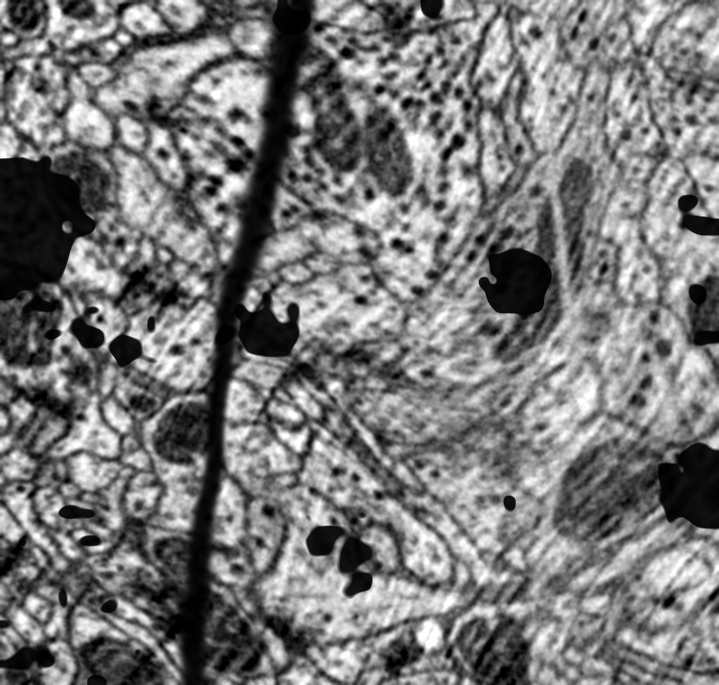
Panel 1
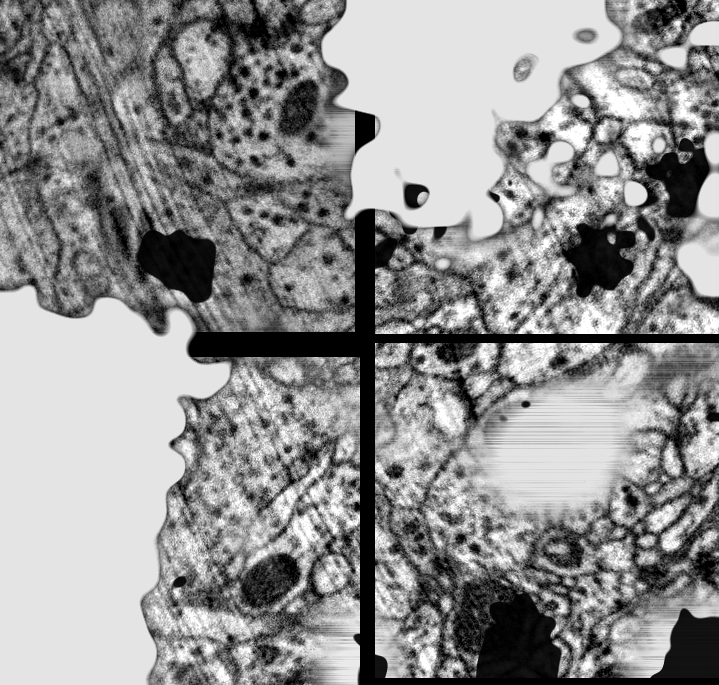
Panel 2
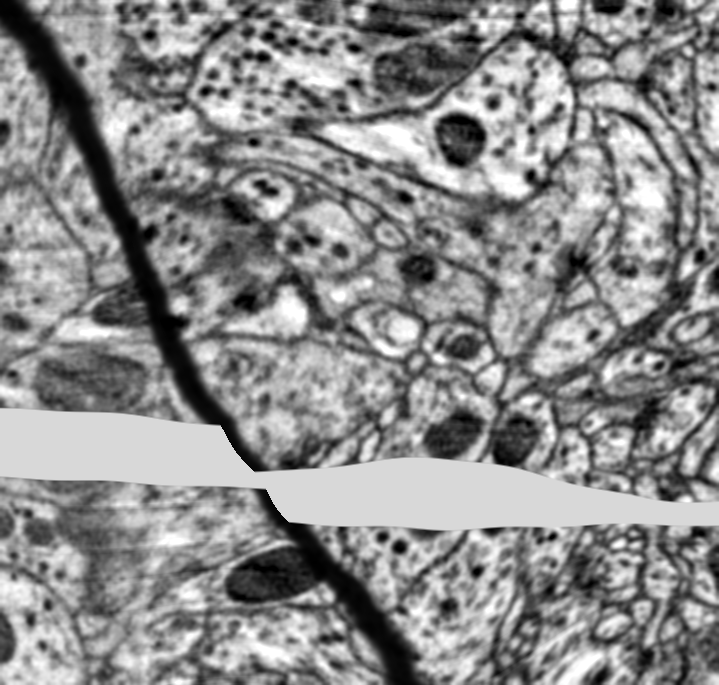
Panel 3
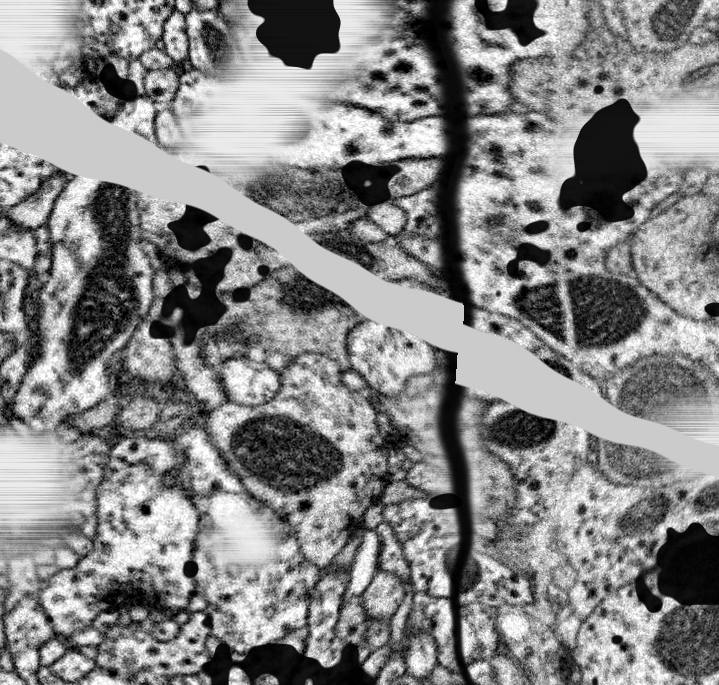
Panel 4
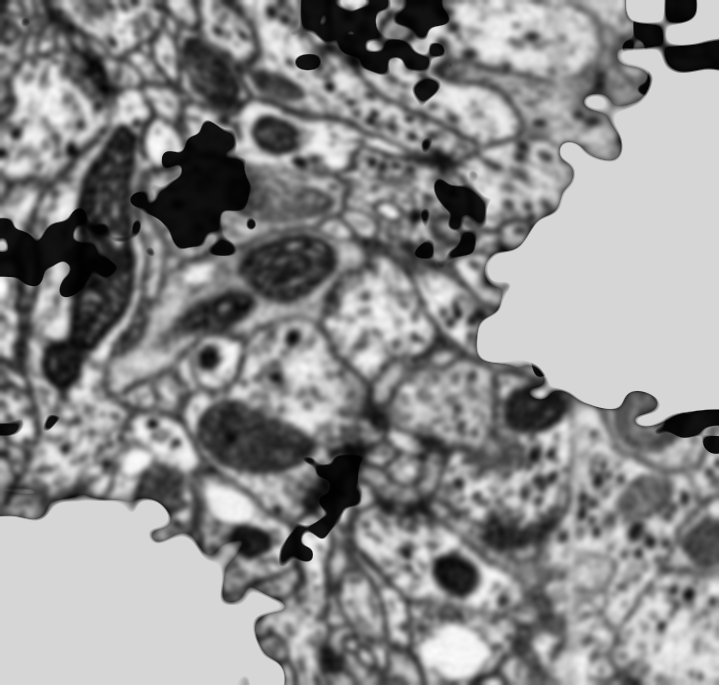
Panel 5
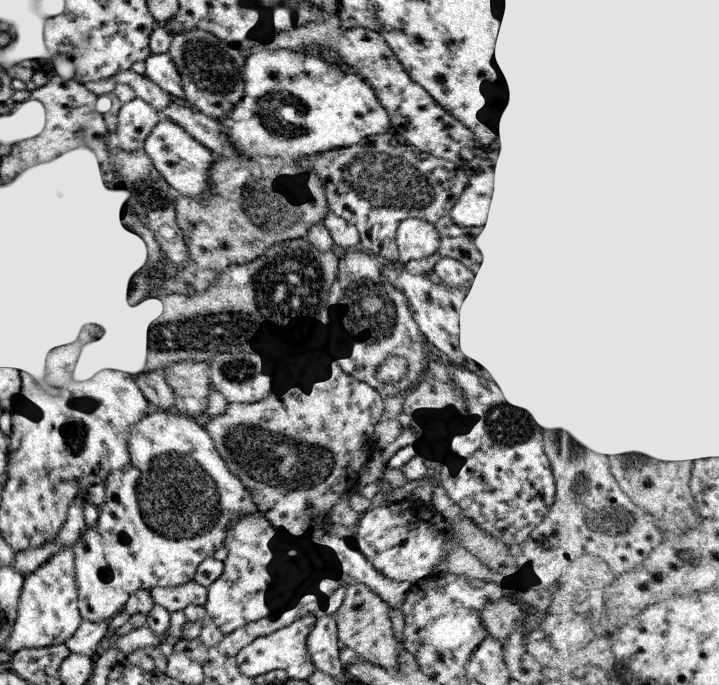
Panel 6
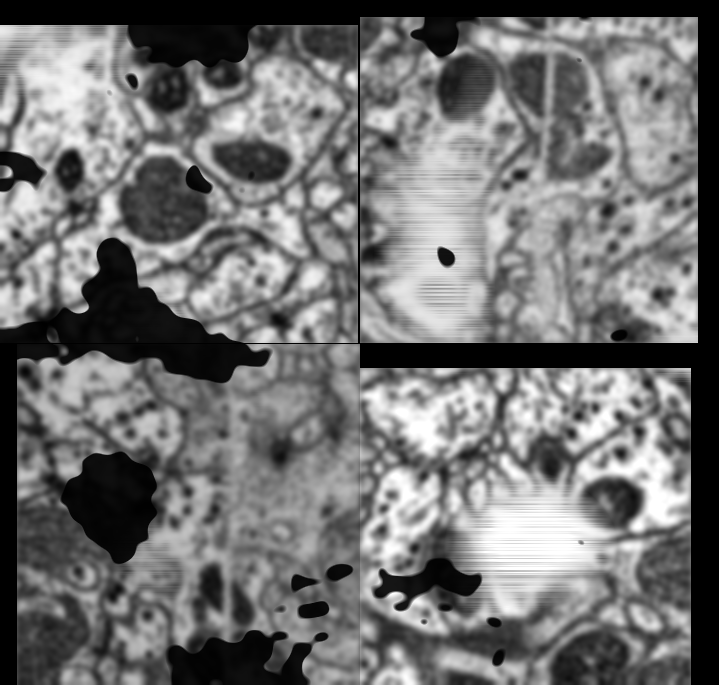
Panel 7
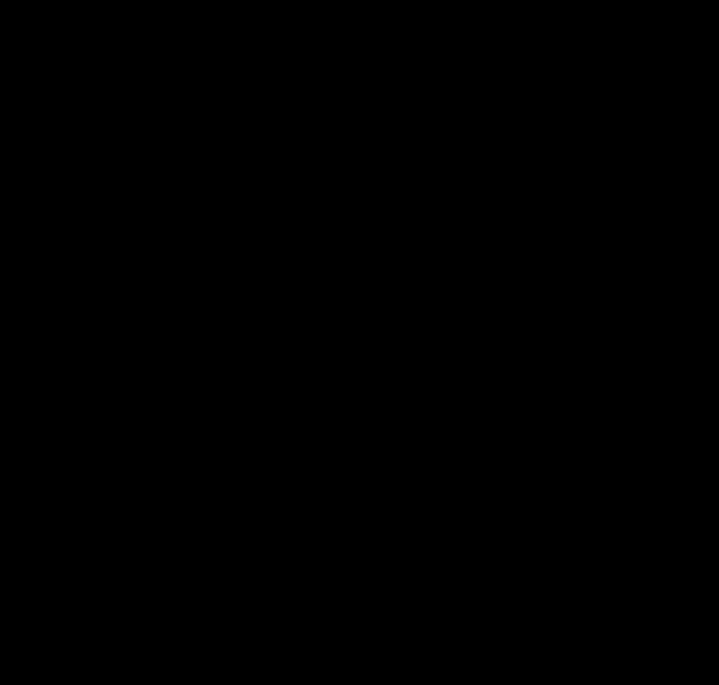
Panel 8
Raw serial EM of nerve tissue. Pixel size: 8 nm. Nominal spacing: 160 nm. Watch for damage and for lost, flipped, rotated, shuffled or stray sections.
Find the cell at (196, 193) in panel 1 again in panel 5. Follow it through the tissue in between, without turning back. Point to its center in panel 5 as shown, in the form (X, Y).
(273, 138)

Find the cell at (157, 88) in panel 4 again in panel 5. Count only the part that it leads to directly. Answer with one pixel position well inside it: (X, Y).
(164, 101)

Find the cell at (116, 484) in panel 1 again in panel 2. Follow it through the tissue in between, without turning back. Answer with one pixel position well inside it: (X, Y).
(629, 505)

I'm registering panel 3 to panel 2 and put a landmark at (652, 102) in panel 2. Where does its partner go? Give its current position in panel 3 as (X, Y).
(619, 83)

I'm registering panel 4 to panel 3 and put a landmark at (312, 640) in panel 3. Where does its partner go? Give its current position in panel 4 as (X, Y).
(425, 629)

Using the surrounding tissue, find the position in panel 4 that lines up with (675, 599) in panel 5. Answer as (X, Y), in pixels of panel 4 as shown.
(626, 618)

